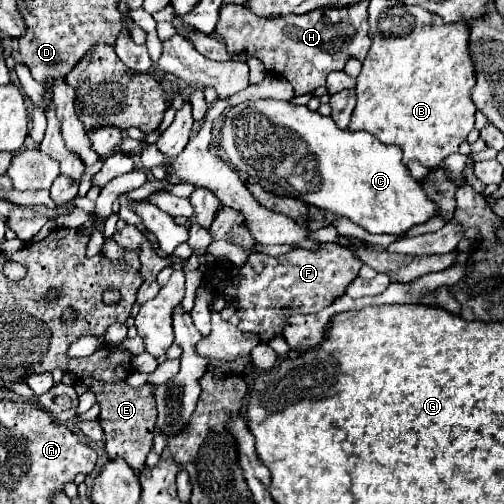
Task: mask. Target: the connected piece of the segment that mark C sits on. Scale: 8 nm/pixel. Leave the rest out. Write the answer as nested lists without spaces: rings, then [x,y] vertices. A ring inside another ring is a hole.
[[[256,100],[228,108],[220,132],[220,150],[242,176],[260,184],[264,190],[346,216],[370,234],[394,234],[400,238],[410,228],[440,216],[440,208],[436,208],[420,182],[402,164],[402,150],[398,146],[386,146],[368,132],[338,130],[330,116],[320,116],[306,106],[294,106],[286,100]]]

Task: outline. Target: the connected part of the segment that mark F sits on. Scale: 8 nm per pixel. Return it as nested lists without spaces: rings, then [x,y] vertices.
[[[322,244],[322,248],[316,252],[296,248],[276,258],[266,254],[250,254],[248,262],[240,268],[238,282],[232,280],[232,264],[212,264],[208,272],[212,274],[210,284],[214,292],[224,292],[228,300],[238,300],[238,328],[256,332],[262,336],[262,342],[268,342],[272,336],[282,334],[282,324],[290,314],[312,314],[340,298],[348,284],[358,276],[360,266],[362,262],[354,256],[354,252],[350,252],[350,248],[342,248],[338,244]]]

